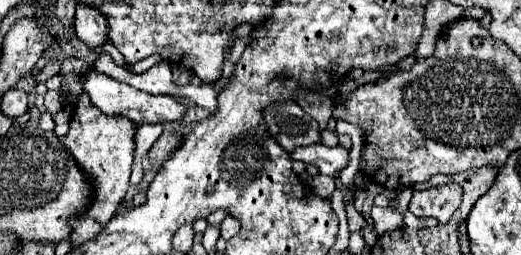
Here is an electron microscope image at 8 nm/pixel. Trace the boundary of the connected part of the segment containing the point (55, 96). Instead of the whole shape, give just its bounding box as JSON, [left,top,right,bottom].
[44,90,63,115]

